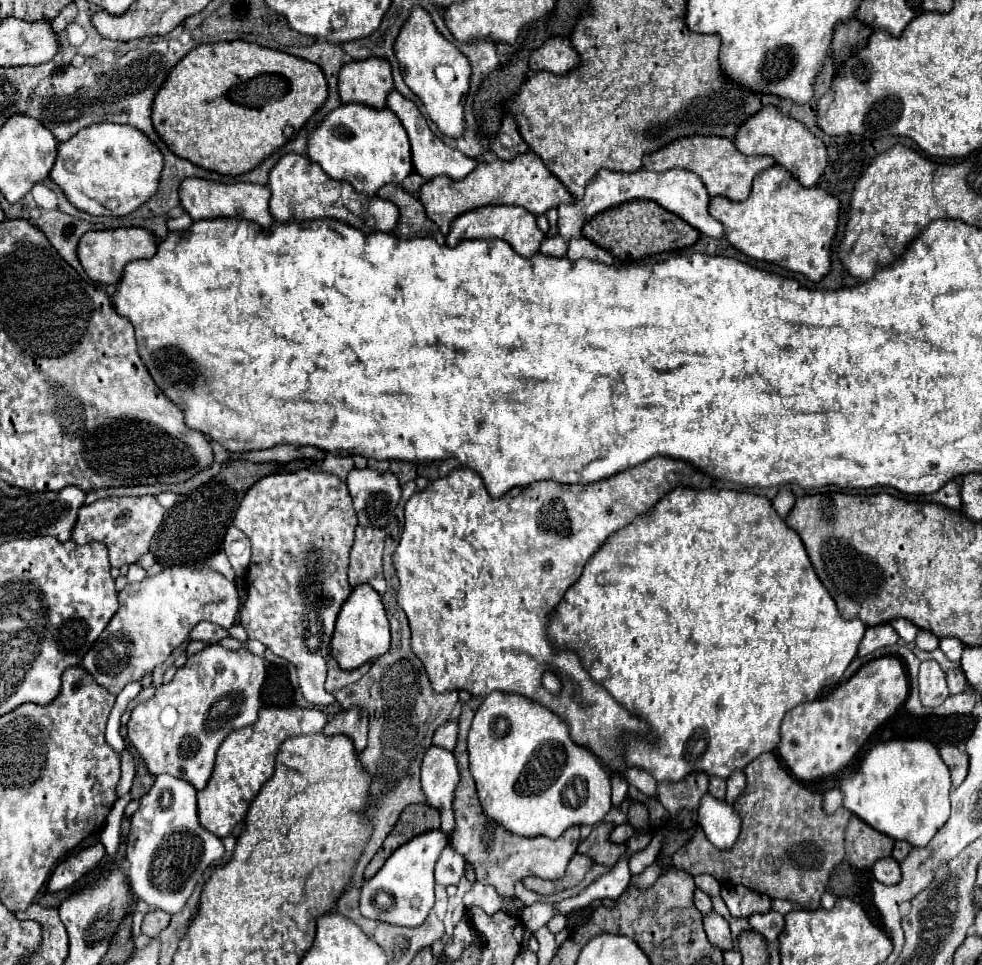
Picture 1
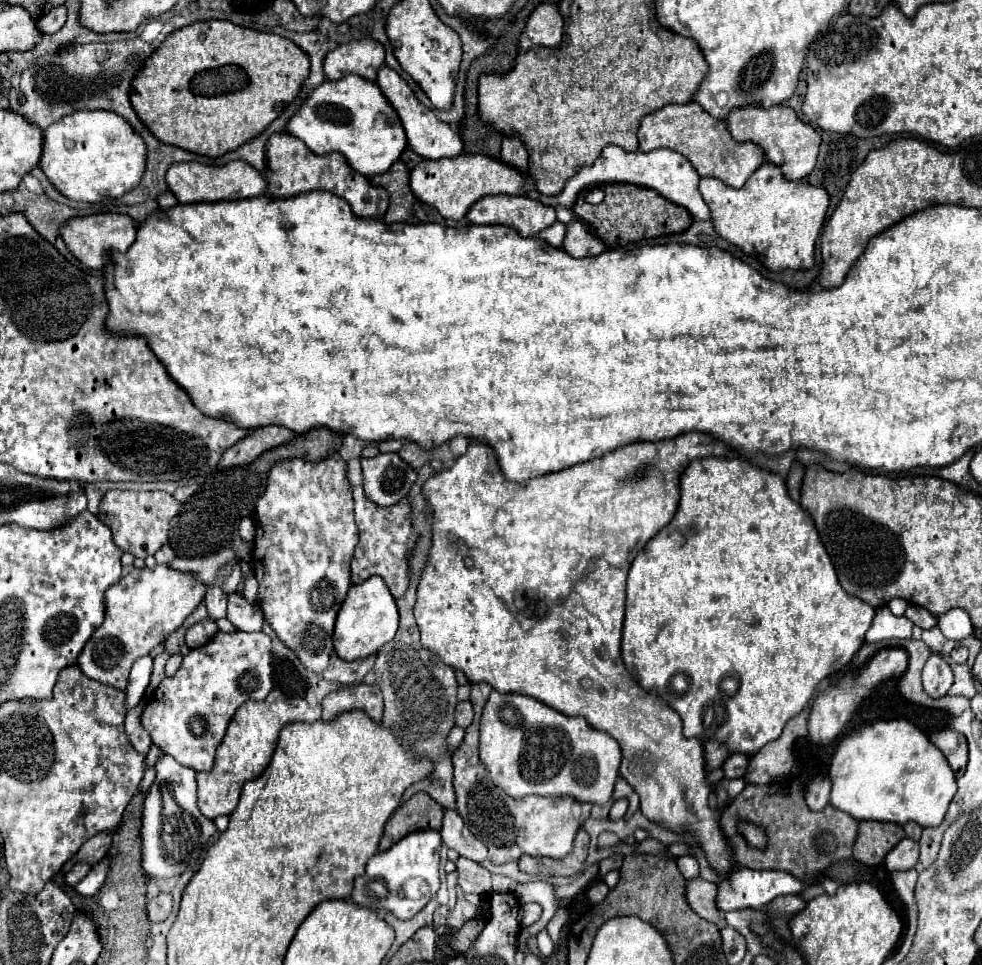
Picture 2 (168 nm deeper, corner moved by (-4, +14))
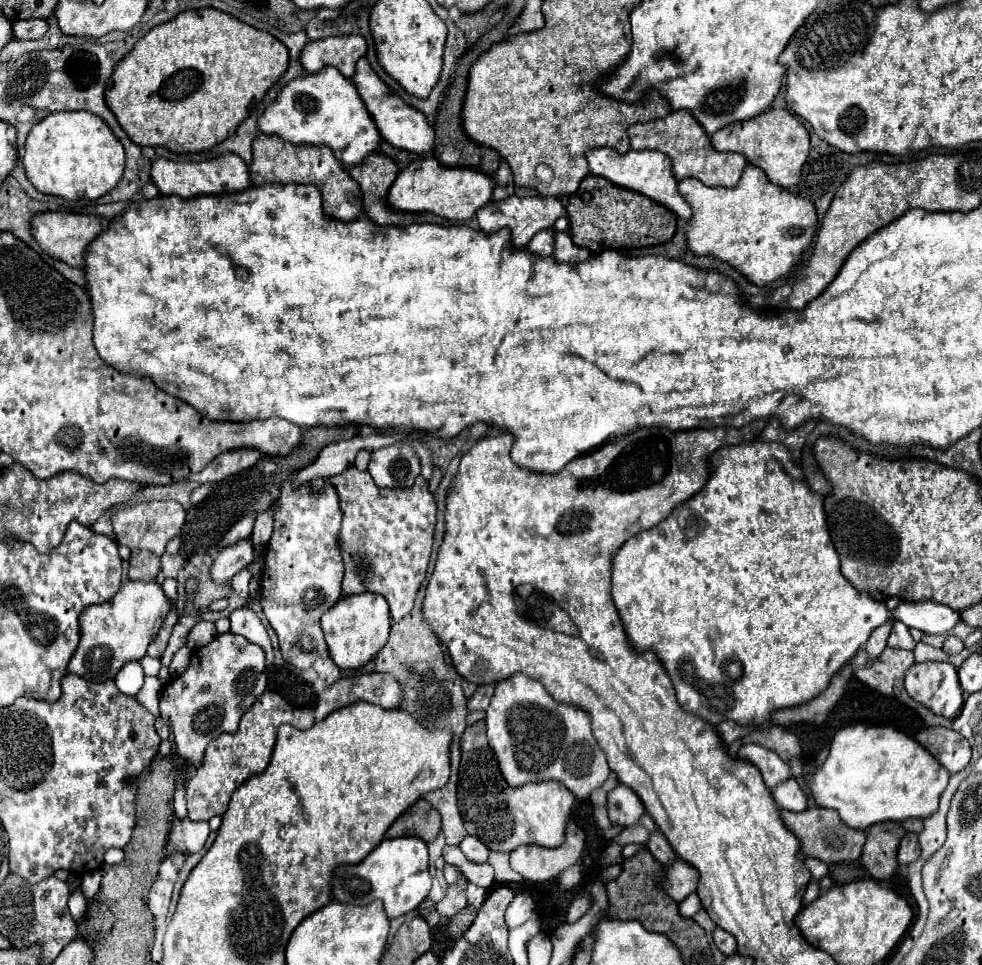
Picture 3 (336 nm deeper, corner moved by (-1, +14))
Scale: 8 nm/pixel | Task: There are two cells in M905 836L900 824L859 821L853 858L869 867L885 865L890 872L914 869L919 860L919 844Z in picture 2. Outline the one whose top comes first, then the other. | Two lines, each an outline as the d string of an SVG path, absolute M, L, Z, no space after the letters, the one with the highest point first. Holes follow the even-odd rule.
M875 820L859 821L853 858L878 868L885 856L906 836L903 825Z
M904 837L885 856L883 865L888 871L905 871L914 869L919 860L918 841Z

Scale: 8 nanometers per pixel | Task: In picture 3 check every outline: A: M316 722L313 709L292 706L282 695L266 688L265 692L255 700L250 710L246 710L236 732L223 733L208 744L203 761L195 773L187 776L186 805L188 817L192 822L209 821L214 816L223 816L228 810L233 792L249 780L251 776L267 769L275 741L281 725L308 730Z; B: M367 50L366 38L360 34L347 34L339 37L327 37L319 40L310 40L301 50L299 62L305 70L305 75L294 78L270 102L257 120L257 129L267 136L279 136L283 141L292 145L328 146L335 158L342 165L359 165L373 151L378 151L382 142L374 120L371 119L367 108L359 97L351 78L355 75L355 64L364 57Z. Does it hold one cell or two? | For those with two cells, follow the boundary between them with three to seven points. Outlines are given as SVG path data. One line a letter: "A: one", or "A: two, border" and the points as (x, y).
A: one
B: two, border (305, 73), (312, 73), (323, 66), (333, 65), (350, 79)

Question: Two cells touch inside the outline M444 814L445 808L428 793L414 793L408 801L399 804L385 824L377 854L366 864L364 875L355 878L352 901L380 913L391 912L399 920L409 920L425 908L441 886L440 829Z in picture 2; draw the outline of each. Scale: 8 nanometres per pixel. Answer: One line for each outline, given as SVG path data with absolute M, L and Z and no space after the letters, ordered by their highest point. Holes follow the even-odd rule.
M414 793L408 801L399 804L385 824L377 852L390 850L404 836L417 830L440 830L445 808L438 805L428 793Z
M417 830L404 836L390 850L377 852L365 866L364 875L355 878L351 899L355 904L378 911L388 911L399 920L409 920L425 908L441 886L440 830Z

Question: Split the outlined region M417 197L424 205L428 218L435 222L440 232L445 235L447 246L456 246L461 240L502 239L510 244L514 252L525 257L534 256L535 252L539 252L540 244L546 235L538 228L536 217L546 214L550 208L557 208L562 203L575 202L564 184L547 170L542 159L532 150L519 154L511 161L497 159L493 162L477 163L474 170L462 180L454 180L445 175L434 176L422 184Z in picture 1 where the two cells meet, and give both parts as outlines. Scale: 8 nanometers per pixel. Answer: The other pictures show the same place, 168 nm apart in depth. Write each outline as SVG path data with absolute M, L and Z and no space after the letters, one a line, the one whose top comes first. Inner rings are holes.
M532 150L519 154L511 161L497 159L493 162L477 163L474 170L462 180L454 180L445 175L434 176L422 184L417 197L424 205L428 218L437 224L437 228L444 235L450 232L452 222L458 216L482 206L521 206L533 216L539 217L546 214L550 208L575 202L564 184L547 170L542 159Z
M489 205L475 208L465 212L456 218L451 225L450 232L445 235L445 243L447 246L456 246L461 240L475 239L502 239L502 241L510 244L514 252L520 256L534 256L535 252L539 252L540 244L546 235L540 228L536 217L530 214L528 210L521 206L513 205Z

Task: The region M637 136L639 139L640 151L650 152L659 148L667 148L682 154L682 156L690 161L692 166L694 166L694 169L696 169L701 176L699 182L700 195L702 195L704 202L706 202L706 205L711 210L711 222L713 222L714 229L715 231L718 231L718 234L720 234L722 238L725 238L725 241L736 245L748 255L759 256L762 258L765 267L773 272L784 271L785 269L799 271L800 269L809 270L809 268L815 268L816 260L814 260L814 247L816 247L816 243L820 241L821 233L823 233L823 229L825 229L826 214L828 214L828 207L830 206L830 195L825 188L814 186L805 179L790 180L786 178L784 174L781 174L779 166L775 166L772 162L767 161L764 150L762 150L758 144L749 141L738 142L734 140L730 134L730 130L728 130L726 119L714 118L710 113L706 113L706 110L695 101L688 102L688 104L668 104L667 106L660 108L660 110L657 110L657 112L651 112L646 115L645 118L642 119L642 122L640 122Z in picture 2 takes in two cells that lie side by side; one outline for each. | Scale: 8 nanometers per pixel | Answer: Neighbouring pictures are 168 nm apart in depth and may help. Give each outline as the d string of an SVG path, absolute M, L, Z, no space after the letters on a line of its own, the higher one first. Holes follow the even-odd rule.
M695 101L688 104L668 104L646 115L640 122L638 130L639 150L650 152L659 148L667 148L676 151L684 156L701 177L718 178L723 184L732 188L742 188L747 180L756 172L756 169L767 162L764 150L754 142L738 142L732 138L726 119L714 118L702 106Z
M767 161L756 169L742 188L727 186L718 178L701 177L699 189L704 202L711 210L714 229L725 241L736 245L748 255L759 256L765 267L773 272L815 268L814 247L825 229L826 214L830 206L830 195L825 188L814 186L805 179L790 180L781 174L779 166Z

